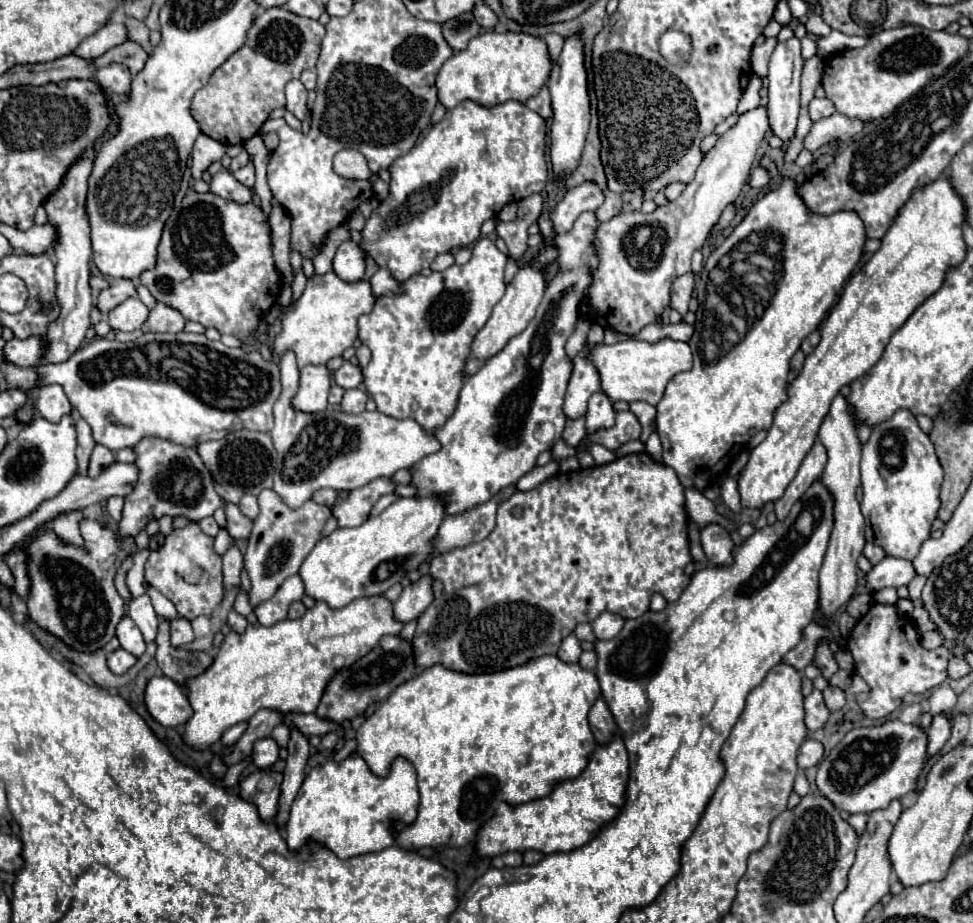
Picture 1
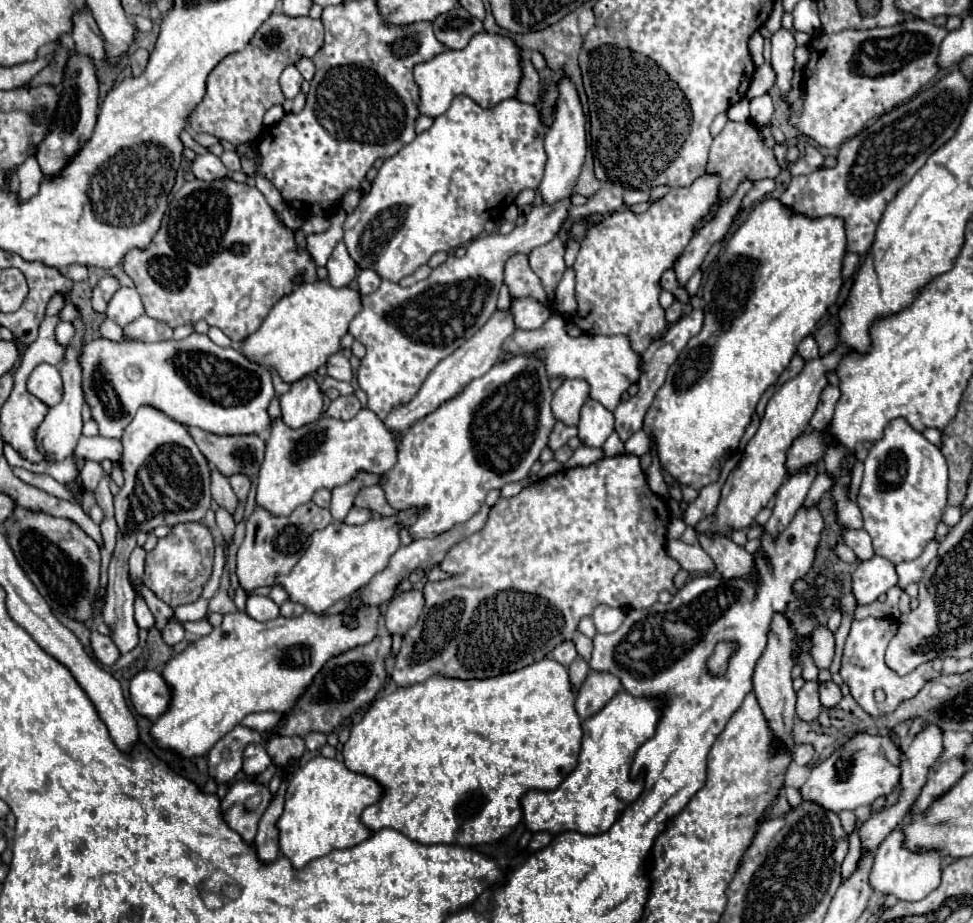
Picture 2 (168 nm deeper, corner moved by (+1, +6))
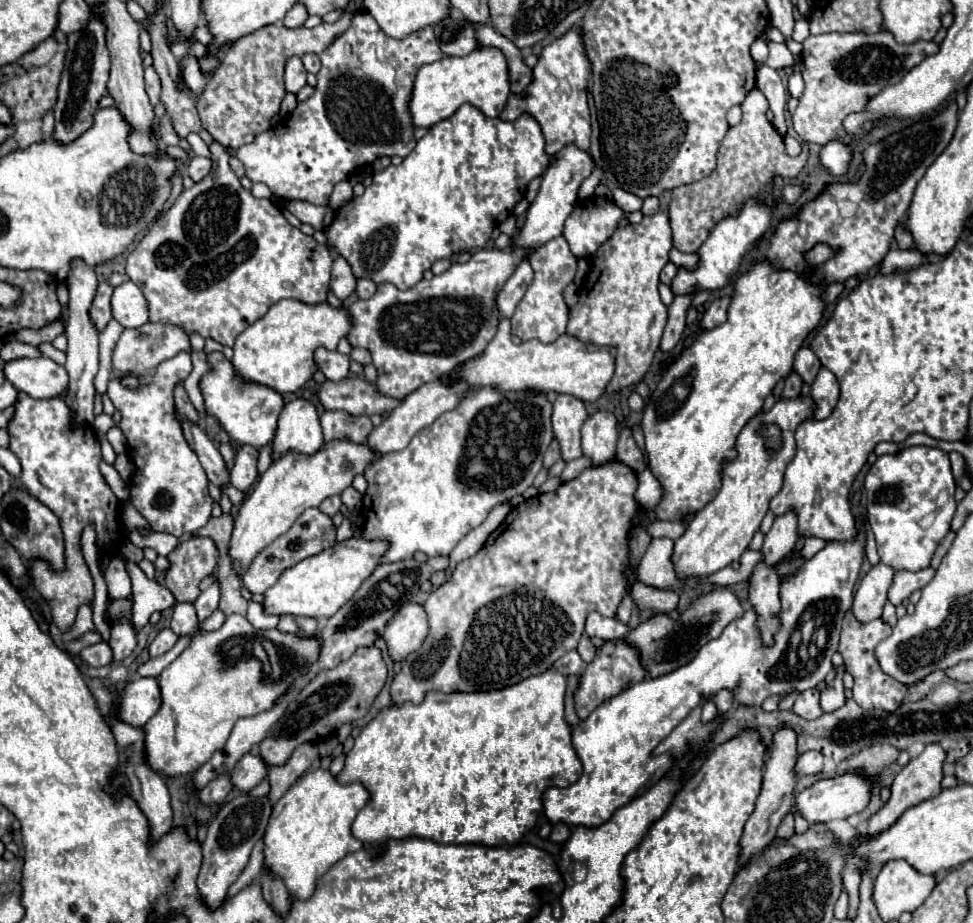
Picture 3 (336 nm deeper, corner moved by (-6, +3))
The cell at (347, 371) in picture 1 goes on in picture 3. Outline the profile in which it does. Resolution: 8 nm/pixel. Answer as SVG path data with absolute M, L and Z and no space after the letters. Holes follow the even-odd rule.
M318 348L314 352L314 360L318 370L328 378L328 380L344 380L350 372L350 358L346 354L340 354L338 350L326 350Z

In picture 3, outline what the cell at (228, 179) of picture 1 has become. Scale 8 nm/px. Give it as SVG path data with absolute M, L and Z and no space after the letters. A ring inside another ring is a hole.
M192 156L192 158L188 160L188 176L190 176L194 182L200 182L210 170L212 170L212 160L210 160L210 158Z

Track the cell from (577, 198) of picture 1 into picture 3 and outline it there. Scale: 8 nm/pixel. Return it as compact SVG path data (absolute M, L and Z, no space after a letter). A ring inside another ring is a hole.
M508 246L504 250L478 250L466 264L456 262L444 274L434 276L432 280L420 280L414 288L398 290L394 284L378 284L378 290L372 298L350 304L348 314L352 318L352 328L346 338L350 346L362 346L370 350L372 362L378 370L378 388L388 396L404 398L422 384L440 378L442 374L480 354L498 328L500 316L496 310L496 294L524 258L526 252L518 246Z

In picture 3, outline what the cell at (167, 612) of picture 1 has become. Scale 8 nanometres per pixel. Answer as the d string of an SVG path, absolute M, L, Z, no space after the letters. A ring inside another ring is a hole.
M216 582L208 584L208 586L200 592L198 600L194 602L200 622L206 620L206 618L208 618L208 616L218 608L218 600L220 600L220 590L218 590L218 584L216 584Z

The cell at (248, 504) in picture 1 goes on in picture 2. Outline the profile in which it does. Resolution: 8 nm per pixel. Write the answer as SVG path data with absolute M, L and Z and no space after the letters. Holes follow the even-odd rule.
M233 475L233 477L229 477L229 483L231 483L237 499L241 503L245 503L247 495L249 495L249 489L251 489L251 481L245 475Z

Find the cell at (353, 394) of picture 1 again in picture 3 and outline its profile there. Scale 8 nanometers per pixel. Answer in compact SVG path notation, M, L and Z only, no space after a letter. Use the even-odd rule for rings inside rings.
M330 410L320 416L324 442L328 440L352 440L354 444L364 442L372 432L372 420L368 416L352 416L342 410Z

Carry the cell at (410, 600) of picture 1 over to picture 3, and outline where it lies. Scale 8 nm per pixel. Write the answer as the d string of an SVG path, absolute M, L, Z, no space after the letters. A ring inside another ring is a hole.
M410 602L404 608L400 608L396 616L388 622L382 638L388 646L392 662L402 662L408 654L420 648L426 636L428 636L426 612L420 604Z

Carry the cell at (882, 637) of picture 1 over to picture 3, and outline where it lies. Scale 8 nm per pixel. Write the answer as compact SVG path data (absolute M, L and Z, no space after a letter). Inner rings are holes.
M852 612L846 614L844 618L844 624L842 624L842 636L840 636L840 648L838 652L842 654L844 658L844 664L846 664L846 670L854 676L854 700L862 706L862 708L880 708L880 710L886 710L886 712L894 712L902 702L904 702L904 696L906 696L906 686L898 680L894 680L892 676L884 674L880 670L880 664L874 656L874 648L880 640L888 638L892 634L892 628L884 622L884 620L872 620L868 624L860 624Z

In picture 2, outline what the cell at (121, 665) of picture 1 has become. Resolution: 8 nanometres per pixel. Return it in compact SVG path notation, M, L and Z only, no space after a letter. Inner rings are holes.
M97 631L91 633L91 647L93 647L93 653L95 653L97 661L103 663L103 665L113 665L121 657L121 653L119 653L117 645L113 643L113 639L105 637Z

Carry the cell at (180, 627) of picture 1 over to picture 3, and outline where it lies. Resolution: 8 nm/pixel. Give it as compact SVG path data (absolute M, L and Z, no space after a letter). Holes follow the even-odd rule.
M164 628L160 630L160 634L154 638L154 642L150 644L148 652L150 652L150 658L156 658L156 656L162 656L164 652L168 652L174 644L176 644L178 636L170 630L170 628Z

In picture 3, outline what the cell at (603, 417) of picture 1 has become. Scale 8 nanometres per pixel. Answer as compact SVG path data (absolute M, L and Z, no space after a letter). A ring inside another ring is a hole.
M596 412L582 426L582 454L592 460L594 466L614 460L616 454L616 418L612 412Z

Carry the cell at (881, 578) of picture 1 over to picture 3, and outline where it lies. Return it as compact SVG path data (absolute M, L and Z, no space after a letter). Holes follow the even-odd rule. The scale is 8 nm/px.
M882 562L872 566L872 570L864 576L864 580L856 590L852 606L852 614L856 616L856 620L860 620L860 624L872 622L882 616L882 608L886 604L886 592L888 586L892 584L892 578L894 570Z

